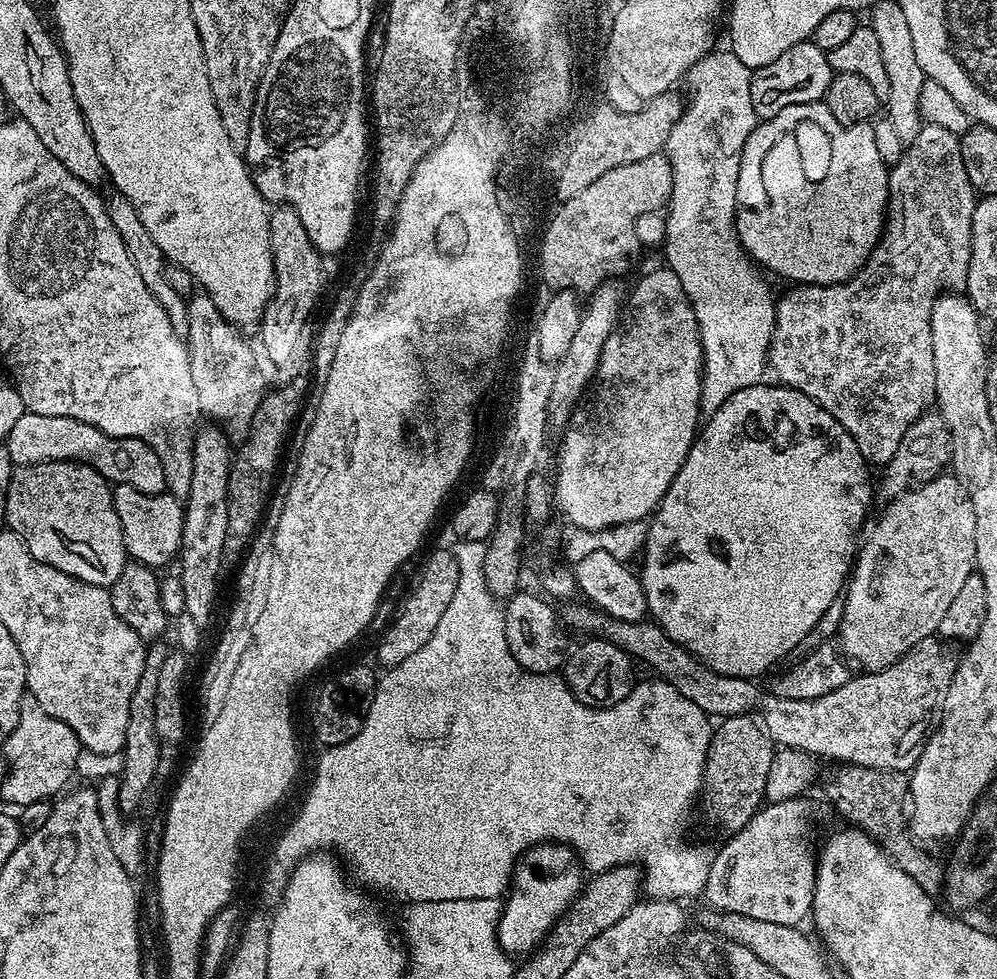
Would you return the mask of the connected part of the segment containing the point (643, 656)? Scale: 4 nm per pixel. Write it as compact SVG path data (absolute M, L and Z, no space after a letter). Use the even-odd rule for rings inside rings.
M576 602L565 603L568 605L558 612L565 629L573 628L576 632L588 632L584 634L609 640L639 663L641 660L649 664L659 679L674 686L678 694L690 698L690 702L694 702L694 706L701 708L708 717L746 716L755 713L760 704L758 716L773 745L798 749L813 756L833 756L844 766L907 769L908 755L912 751L915 753L929 735L928 723L932 720L932 711L945 703L954 675L952 656L944 649L945 641L927 636L901 660L879 670L856 674L860 676L853 675L842 686L830 690L830 694L809 700L773 694L760 700L760 688L756 682L743 676L718 674L681 644L671 640L659 624L644 620L626 622L607 616L587 602L572 603Z

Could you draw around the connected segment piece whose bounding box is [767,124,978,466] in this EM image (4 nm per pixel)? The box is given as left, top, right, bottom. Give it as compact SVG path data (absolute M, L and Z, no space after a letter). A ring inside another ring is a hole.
M924 124L917 140L905 147L901 160L891 165L888 174L888 194L886 223L882 239L865 260L863 266L850 279L844 280L841 284L796 284L789 287L792 289L784 297L776 300L776 329L768 347L767 371L771 379L777 385L798 390L809 396L814 403L821 404L831 414L833 421L839 424L843 431L849 432L855 438L858 450L863 454L865 461L872 466L875 464L883 466L890 458L894 458L906 430L910 430L914 421L933 407L936 400L936 370L934 342L932 341L932 308L945 290L963 289L968 282L968 267L972 258L972 219L978 193L970 186L970 178L966 178L960 137L937 124Z

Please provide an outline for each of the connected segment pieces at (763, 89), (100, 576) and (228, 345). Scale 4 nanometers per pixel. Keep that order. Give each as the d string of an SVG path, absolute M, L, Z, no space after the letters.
M805 42L790 46L786 54L782 54L780 58L774 58L774 62L755 69L752 73L750 99L757 117L773 116L778 114L778 110L786 110L786 106L815 104L823 101L828 95L828 87L833 75L828 53L822 51L817 44Z
M69 460L62 462L50 462L49 464L29 464L20 466L12 473L12 481L8 484L8 497L6 498L6 524L11 531L20 535L20 540L42 562L70 574L75 580L81 580L87 584L98 584L102 588L111 589L112 583L118 578L126 563L126 549L124 547L124 531L118 522L118 514L112 505L112 488L109 481L104 479L98 470L94 470L85 464L71 464Z
M198 292L188 300L188 335L187 349L190 360L190 376L194 381L194 388L198 391L198 402L201 413L215 423L222 424L229 434L243 435L251 426L259 404L267 391L268 384L263 372L258 366L258 360L253 350L240 338L241 333L236 326L229 323L218 310L213 299L205 292Z

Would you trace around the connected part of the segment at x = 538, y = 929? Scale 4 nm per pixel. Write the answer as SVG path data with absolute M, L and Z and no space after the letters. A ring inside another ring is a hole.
M545 842L529 848L520 857L510 881L511 891L502 904L500 925L496 931L496 941L505 953L523 957L536 951L580 895L580 868L581 861L566 844Z

